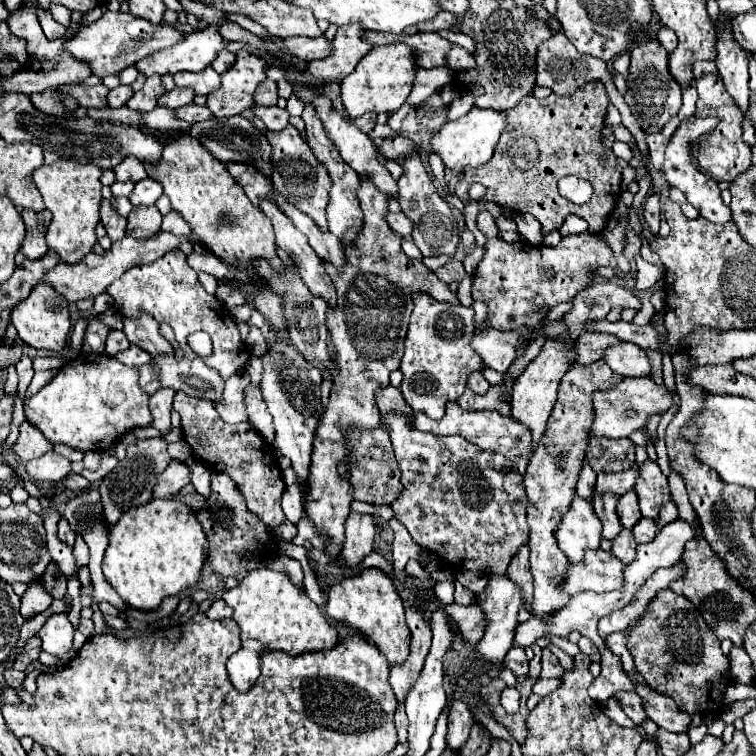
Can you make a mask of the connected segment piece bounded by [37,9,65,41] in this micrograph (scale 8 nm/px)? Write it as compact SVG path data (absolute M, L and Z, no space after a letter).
M37 9L37 13L39 13L39 21L41 21L41 27L43 27L43 33L45 33L45 37L47 37L49 41L53 41L53 39L61 39L61 37L65 35L65 27L59 25L59 23L51 17L49 11L41 11L41 9Z

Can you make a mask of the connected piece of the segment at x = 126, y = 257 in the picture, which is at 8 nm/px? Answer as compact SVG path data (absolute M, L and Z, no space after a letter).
M161 231L159 235L155 235L155 239L131 239L129 235L115 241L113 247L109 251L105 251L103 255L95 255L89 253L87 259L83 259L83 263L75 263L75 265L67 265L67 263L57 263L57 267L53 267L51 271L45 273L45 277L39 281L43 285L51 285L59 295L63 295L67 301L81 301L87 297L97 297L101 295L113 281L117 281L127 269L135 267L135 265L145 265L145 263L153 263L155 259L159 259L165 251L173 251L179 247L179 243L185 239L179 239L177 235L167 235L165 231Z

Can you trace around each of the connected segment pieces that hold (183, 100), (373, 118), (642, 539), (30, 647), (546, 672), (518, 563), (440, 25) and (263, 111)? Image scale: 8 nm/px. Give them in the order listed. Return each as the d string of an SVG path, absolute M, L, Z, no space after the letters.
M173 89L173 91L165 93L157 105L167 107L167 109L177 109L187 103L193 103L193 97L195 97L195 93L191 89Z
M363 115L363 119L349 119L349 121L353 121L363 133L371 133L377 123L377 115Z
M639 519L635 525L633 525L633 535L635 535L635 541L637 543L649 543L655 535L657 535L657 525L655 525L655 521L651 521L651 519Z
M31 637L23 649L23 653L19 653L17 661L15 661L15 669L21 669L25 671L27 665L31 665L41 653L41 639L39 637Z
M543 649L543 671L541 671L541 679L551 679L551 677L559 677L563 675L563 667L559 667L559 661L555 659L555 655L549 649Z
M521 547L521 551L515 555L515 559L511 561L507 573L505 573L511 581L517 583L517 587L521 589L521 595L525 599L525 609L529 613L533 613L531 607L531 599L533 599L533 575L529 571L529 547Z
M439 11L439 15L435 15L433 19L419 23L417 29L419 31L439 31L439 29L451 29L457 23L457 17L453 13L447 11Z
M255 105L253 113L259 119L263 119L263 123L267 125L269 131L283 131L289 125L289 113L287 113L287 109L281 109L277 105L273 105L273 107Z

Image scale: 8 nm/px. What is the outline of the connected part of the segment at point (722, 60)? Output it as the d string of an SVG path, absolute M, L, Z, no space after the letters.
M721 13L719 17L719 25L721 25L721 33L719 33L719 43L717 43L717 67L719 67L719 77L723 79L723 85L727 89L727 93L731 95L731 99L735 101L735 105L747 113L749 107L749 61L751 57L747 53L743 53L743 49L735 43L731 27L729 27L729 19L725 13Z

